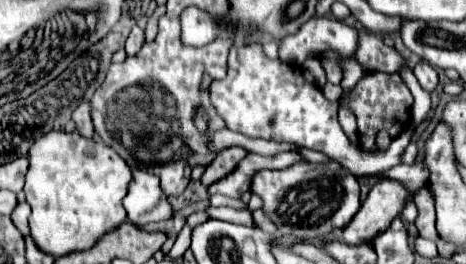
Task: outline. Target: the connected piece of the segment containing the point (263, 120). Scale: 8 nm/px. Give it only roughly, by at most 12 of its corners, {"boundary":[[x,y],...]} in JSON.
{"boundary":[[235,44],[211,82],[225,126],[249,138],[339,154],[358,177],[401,163],[351,144],[337,102],[261,44]]}

